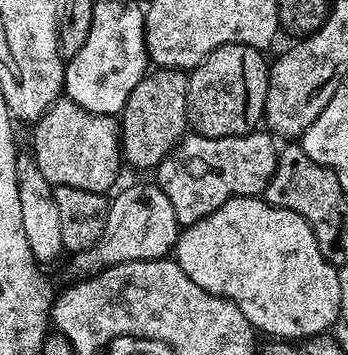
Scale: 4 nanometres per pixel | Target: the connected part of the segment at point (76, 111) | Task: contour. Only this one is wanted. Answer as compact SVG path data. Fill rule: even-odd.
M61 96L31 130L31 156L38 168L42 168L42 176L46 176L51 186L82 188L99 194L110 190L122 169L120 124L113 115L86 112L86 108Z

